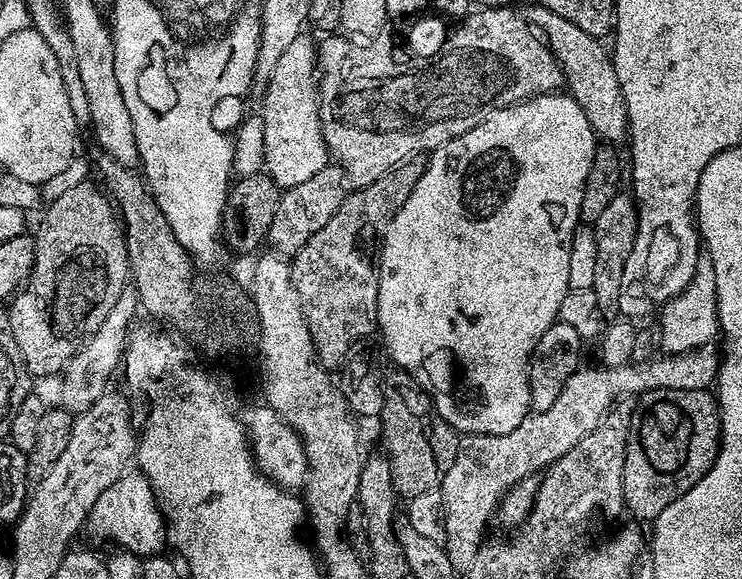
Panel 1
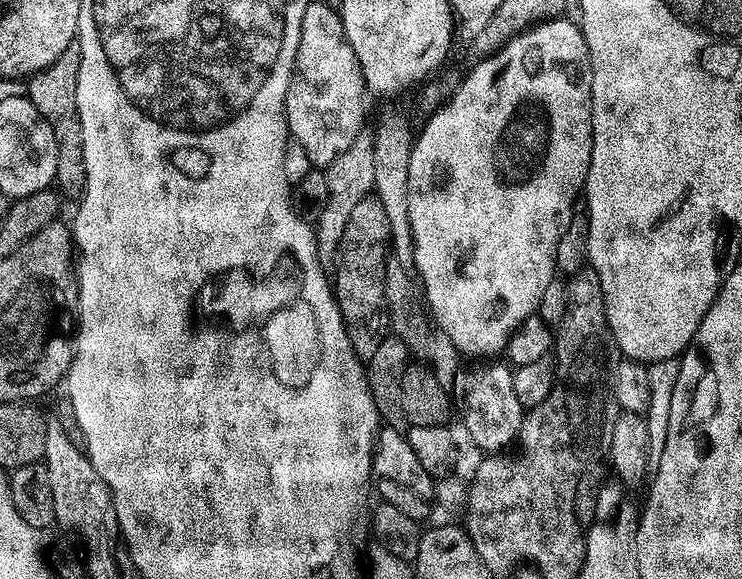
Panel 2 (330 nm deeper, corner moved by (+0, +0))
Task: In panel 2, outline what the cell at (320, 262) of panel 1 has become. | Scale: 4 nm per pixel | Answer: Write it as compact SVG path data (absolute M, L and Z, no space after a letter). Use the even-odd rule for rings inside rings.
M370 194L362 202L358 202L358 206L354 206L350 214L350 222L346 222L346 230L342 230L340 243L334 248L336 252L336 280L334 276L336 301L344 319L346 334L350 338L356 355L364 362L378 351L378 346L382 346L382 342L390 334L388 314L384 303L384 275L386 274L386 262L390 255L391 235L390 218L386 218L386 206L382 206L382 202L376 199L375 195Z

